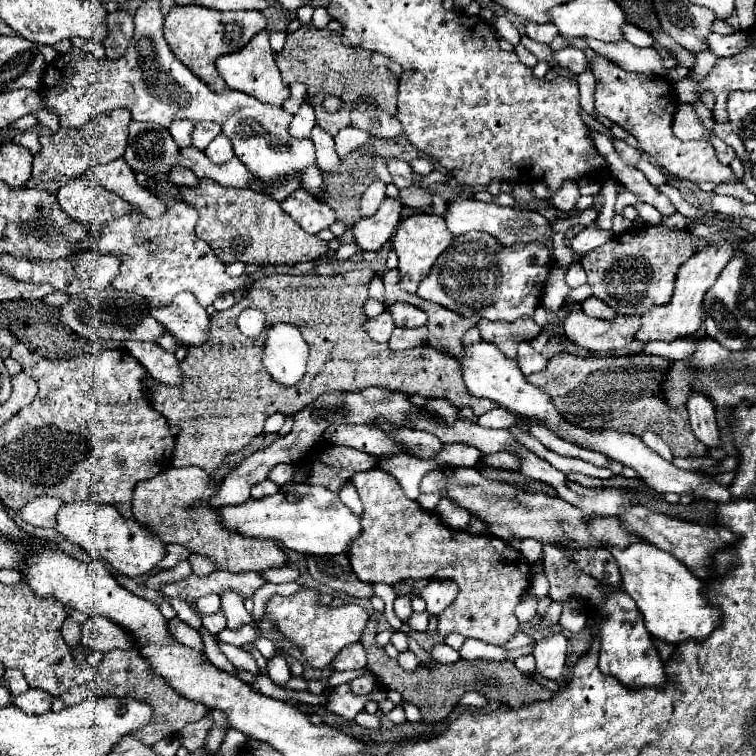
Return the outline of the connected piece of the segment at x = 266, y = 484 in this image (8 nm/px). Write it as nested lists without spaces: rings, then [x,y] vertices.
[[[266,479],[266,481],[262,481],[262,483],[258,483],[258,485],[252,487],[252,497],[254,497],[254,499],[260,499],[260,497],[274,495],[274,493],[278,493],[278,491],[280,491],[280,487],[278,487],[276,483],[272,483],[270,479]]]

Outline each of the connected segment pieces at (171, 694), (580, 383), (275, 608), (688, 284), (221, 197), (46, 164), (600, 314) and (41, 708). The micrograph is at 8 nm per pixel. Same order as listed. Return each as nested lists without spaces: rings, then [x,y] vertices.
[[[110,651],[104,655],[102,665],[98,669],[98,675],[94,681],[70,689],[62,695],[64,705],[74,705],[80,703],[86,695],[134,695],[134,699],[142,699],[144,703],[150,703],[150,707],[154,707],[154,723],[150,723],[150,727],[144,727],[142,731],[138,731],[138,735],[134,735],[136,739],[140,739],[146,745],[154,745],[164,737],[176,737],[178,731],[192,721],[202,719],[208,709],[202,703],[194,703],[188,699],[182,699],[182,695],[178,695],[176,691],[172,691],[172,687],[166,685],[164,679],[158,679],[158,675],[154,675],[150,671],[150,665],[146,663],[146,659],[140,659],[138,653],[134,651]]]
[[[556,355],[548,361],[546,369],[526,377],[534,387],[542,389],[554,399],[558,413],[578,427],[586,429],[614,429],[618,433],[632,433],[642,437],[644,431],[660,435],[674,457],[704,457],[708,453],[690,429],[686,409],[670,409],[662,399],[660,383],[670,369],[668,359],[650,355],[628,357],[576,357]]]
[[[304,589],[302,593],[290,595],[290,597],[282,597],[282,595],[272,595],[268,599],[268,619],[272,621],[272,625],[276,625],[278,633],[292,641],[304,655],[304,659],[316,667],[322,669],[326,667],[340,649],[344,649],[346,645],[352,645],[360,639],[366,623],[368,623],[368,613],[366,609],[358,607],[358,605],[344,605],[344,607],[320,607],[316,603],[316,597],[320,593],[316,589]]]
[[[720,241],[718,245],[706,247],[698,251],[694,257],[690,257],[678,271],[676,287],[670,303],[662,307],[654,307],[654,311],[648,311],[646,315],[642,315],[642,327],[638,329],[636,339],[642,343],[650,343],[650,341],[676,341],[676,339],[696,335],[696,331],[702,327],[704,293],[716,283],[720,271],[726,267],[732,253],[734,253],[734,245],[728,241]]]
[[[200,179],[196,187],[180,187],[180,197],[186,199],[192,207],[196,207],[200,219],[196,223],[196,235],[206,241],[216,257],[222,263],[234,263],[242,261],[246,265],[296,265],[304,261],[314,261],[322,257],[328,251],[328,243],[322,241],[318,235],[306,233],[290,215],[286,215],[280,209],[280,203],[270,199],[264,193],[252,191],[252,189],[232,189],[232,187],[222,187],[210,179]]]
[[[112,109],[106,111],[86,127],[80,127],[78,131],[58,131],[56,135],[44,135],[40,137],[42,149],[34,157],[34,167],[32,167],[32,177],[36,181],[60,181],[66,183],[68,179],[74,179],[82,175],[86,169],[92,169],[96,165],[110,163],[118,157],[124,155],[126,149],[126,139],[128,139],[128,125],[130,125],[130,111],[126,109]]]
[[[588,297],[586,301],[582,301],[580,307],[588,317],[596,317],[596,319],[614,319],[616,317],[616,313],[610,311],[610,307],[606,307],[606,303],[602,303],[600,299],[594,299],[594,297]]]
[[[28,689],[26,693],[12,695],[12,703],[32,715],[50,711],[50,701],[52,701],[52,695],[46,695],[44,691],[38,691],[38,689]]]

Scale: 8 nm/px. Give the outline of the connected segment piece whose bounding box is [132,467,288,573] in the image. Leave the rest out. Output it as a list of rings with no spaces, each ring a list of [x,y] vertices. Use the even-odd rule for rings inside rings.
[[[172,467],[162,471],[162,475],[136,485],[132,513],[134,519],[138,519],[140,525],[148,527],[152,535],[158,537],[162,543],[176,543],[186,547],[190,553],[208,557],[220,571],[262,573],[272,567],[284,567],[288,563],[288,557],[276,543],[242,539],[242,535],[230,535],[228,531],[222,531],[218,523],[214,523],[214,519],[218,519],[218,515],[214,515],[216,509],[202,501],[216,495],[218,489],[220,485],[210,481],[210,475],[200,467]]]

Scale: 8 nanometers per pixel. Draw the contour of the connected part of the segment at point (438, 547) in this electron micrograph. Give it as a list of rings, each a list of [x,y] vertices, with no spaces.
[[[378,469],[378,471],[362,471],[362,473],[358,473],[358,475],[352,477],[352,483],[354,483],[354,487],[356,487],[356,491],[358,491],[358,495],[360,495],[362,503],[364,503],[362,531],[360,531],[360,535],[352,541],[352,549],[350,549],[350,555],[348,555],[348,557],[350,557],[350,565],[352,565],[352,569],[354,569],[354,573],[356,573],[356,577],[358,577],[360,581],[364,581],[364,583],[386,583],[386,585],[396,585],[396,583],[406,581],[406,579],[456,581],[456,585],[458,585],[458,595],[456,595],[456,599],[452,601],[450,607],[446,607],[446,609],[438,615],[438,629],[444,631],[444,637],[450,635],[450,633],[460,633],[460,635],[464,635],[464,637],[482,639],[482,641],[492,643],[492,645],[498,645],[498,647],[502,647],[508,639],[512,639],[512,631],[518,629],[518,619],[516,619],[514,609],[516,609],[518,601],[522,599],[522,595],[526,593],[526,589],[530,587],[530,581],[532,581],[532,571],[530,571],[528,561],[524,559],[524,555],[522,555],[520,551],[516,551],[516,549],[510,547],[506,541],[502,541],[502,539],[498,539],[498,537],[492,537],[492,535],[472,535],[472,533],[466,533],[466,531],[454,531],[454,529],[450,529],[450,527],[446,527],[436,513],[424,511],[416,501],[410,501],[410,499],[404,495],[404,491],[402,491],[402,487],[398,485],[398,481],[396,481],[390,473],[386,473],[386,471],[382,471],[382,469]]]

